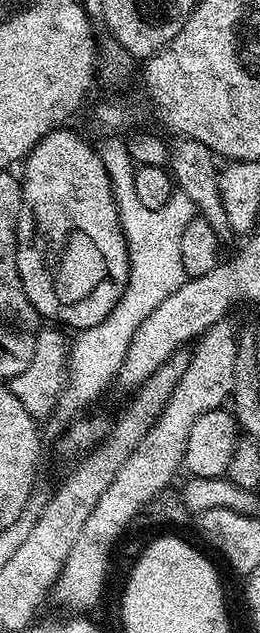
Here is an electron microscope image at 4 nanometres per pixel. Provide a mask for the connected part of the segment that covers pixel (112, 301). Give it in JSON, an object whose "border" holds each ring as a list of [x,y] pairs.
{"border":[[[62,126],[47,133],[30,150],[23,161],[24,168],[22,206],[17,214],[17,269],[23,290],[38,316],[46,321],[66,324],[61,326],[72,330],[95,326],[115,310],[129,281],[129,251],[105,164],[94,145],[92,148],[69,126]]]}

